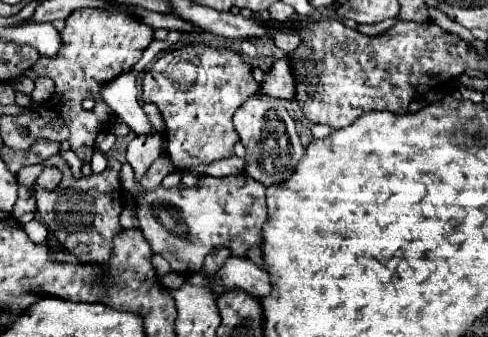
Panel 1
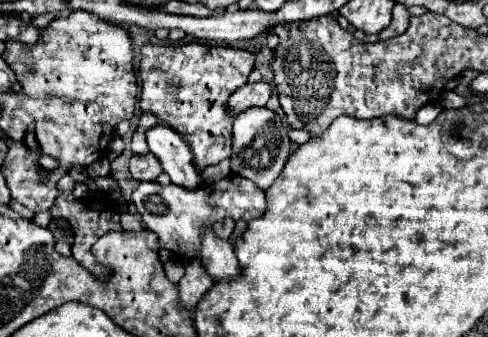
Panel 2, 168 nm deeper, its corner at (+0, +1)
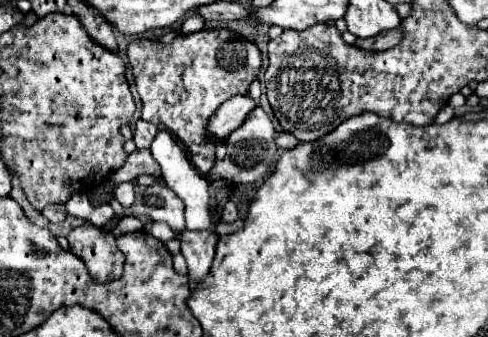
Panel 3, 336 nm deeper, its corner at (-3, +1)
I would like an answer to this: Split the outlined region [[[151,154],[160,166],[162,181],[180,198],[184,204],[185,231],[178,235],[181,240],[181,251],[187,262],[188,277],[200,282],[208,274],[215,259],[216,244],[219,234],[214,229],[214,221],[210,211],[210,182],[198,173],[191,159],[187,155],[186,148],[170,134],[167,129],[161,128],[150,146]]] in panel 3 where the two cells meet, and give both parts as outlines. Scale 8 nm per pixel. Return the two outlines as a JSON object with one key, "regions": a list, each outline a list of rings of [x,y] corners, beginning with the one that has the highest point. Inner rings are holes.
{"regions":[[[[161,128],[150,146],[151,154],[160,166],[162,181],[180,198],[184,204],[185,229],[189,231],[207,230],[214,228],[214,221],[210,211],[210,182],[198,173],[186,148],[170,134],[167,129]]],[[[214,228],[207,230],[185,230],[178,235],[181,251],[187,262],[188,277],[200,282],[208,274],[215,259],[219,234]]]]}

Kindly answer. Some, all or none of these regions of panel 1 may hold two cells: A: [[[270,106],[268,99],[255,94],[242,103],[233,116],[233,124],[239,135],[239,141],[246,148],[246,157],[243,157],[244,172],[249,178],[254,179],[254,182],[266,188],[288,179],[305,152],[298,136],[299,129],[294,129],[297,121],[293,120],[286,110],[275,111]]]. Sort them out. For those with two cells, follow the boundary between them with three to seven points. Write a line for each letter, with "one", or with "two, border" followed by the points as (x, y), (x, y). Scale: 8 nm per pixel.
A: one

